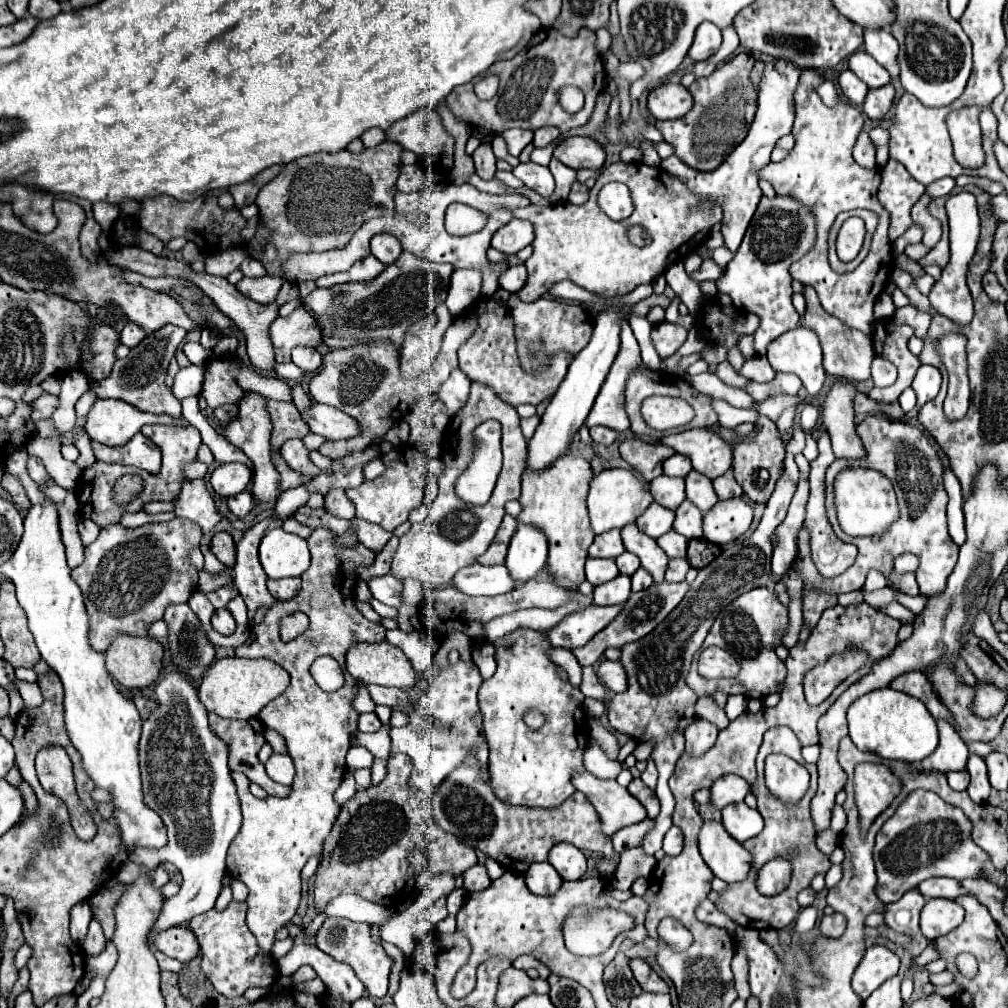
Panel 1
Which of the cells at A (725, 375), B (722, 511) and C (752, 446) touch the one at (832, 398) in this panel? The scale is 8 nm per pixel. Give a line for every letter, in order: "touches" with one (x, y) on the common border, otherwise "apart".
A: apart
B: apart
C: apart

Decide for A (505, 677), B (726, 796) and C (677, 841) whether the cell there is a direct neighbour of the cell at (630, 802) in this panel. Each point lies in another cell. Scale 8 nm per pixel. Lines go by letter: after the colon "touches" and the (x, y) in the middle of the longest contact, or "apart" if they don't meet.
A: touches (573, 776)
B: apart
C: apart

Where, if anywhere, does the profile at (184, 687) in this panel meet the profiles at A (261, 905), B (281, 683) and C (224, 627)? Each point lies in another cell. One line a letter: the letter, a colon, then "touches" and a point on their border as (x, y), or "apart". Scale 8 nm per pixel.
A: touches (241, 818)
B: touches (199, 700)
C: apart

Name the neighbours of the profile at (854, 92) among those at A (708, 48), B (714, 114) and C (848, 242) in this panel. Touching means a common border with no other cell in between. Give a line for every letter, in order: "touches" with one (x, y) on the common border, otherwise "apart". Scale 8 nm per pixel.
A: apart
B: apart
C: apart

